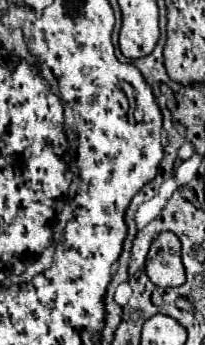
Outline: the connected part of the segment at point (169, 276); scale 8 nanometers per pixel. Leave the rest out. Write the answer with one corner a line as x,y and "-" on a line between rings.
161,233
153,239
145,261
147,277
159,287
179,287
185,283
181,263
181,243
175,233

